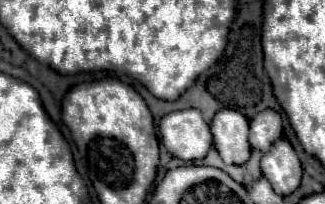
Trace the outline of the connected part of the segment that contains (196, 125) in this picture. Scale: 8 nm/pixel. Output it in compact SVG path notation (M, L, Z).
M183 109L165 115L159 123L161 143L183 161L197 161L213 147L211 129L197 109Z

